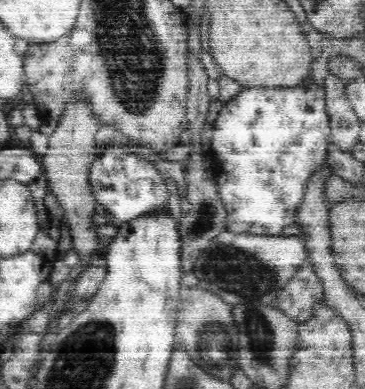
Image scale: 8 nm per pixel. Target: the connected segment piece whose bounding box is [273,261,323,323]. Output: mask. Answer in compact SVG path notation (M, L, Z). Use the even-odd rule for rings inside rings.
M306 261L273 306L303 323L312 316L318 305L323 304L322 299L322 285L314 275L312 265Z

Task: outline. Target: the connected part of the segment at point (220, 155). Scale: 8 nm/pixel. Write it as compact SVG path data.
M314 83L309 86L286 88L286 87L262 87L246 88L238 96L225 102L215 122L212 124L213 135L211 146L215 159L215 179L219 194L227 210L227 228L236 233L250 233L254 235L278 235L288 230L294 229L298 221L298 213L305 192L305 183L309 178L309 173L315 167L321 167L327 155L327 148L330 145L330 127L328 115L325 107L325 90L323 86Z

